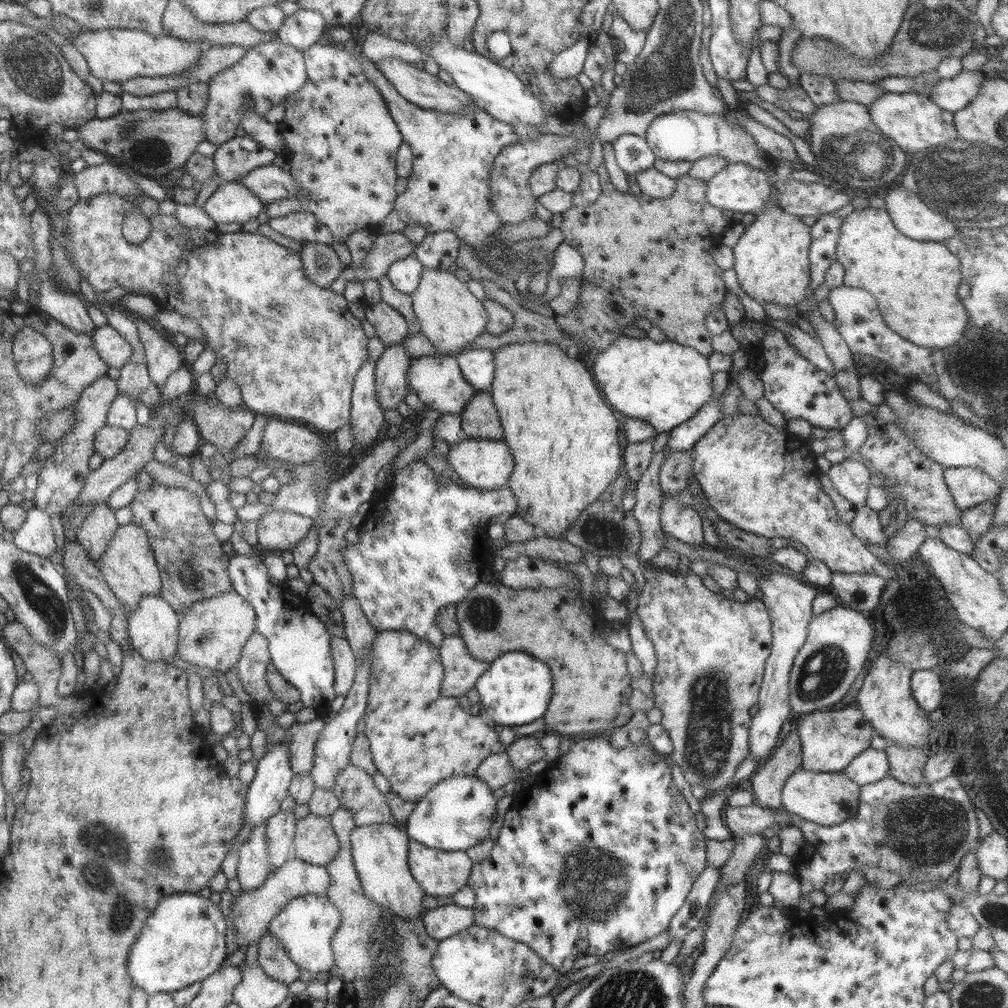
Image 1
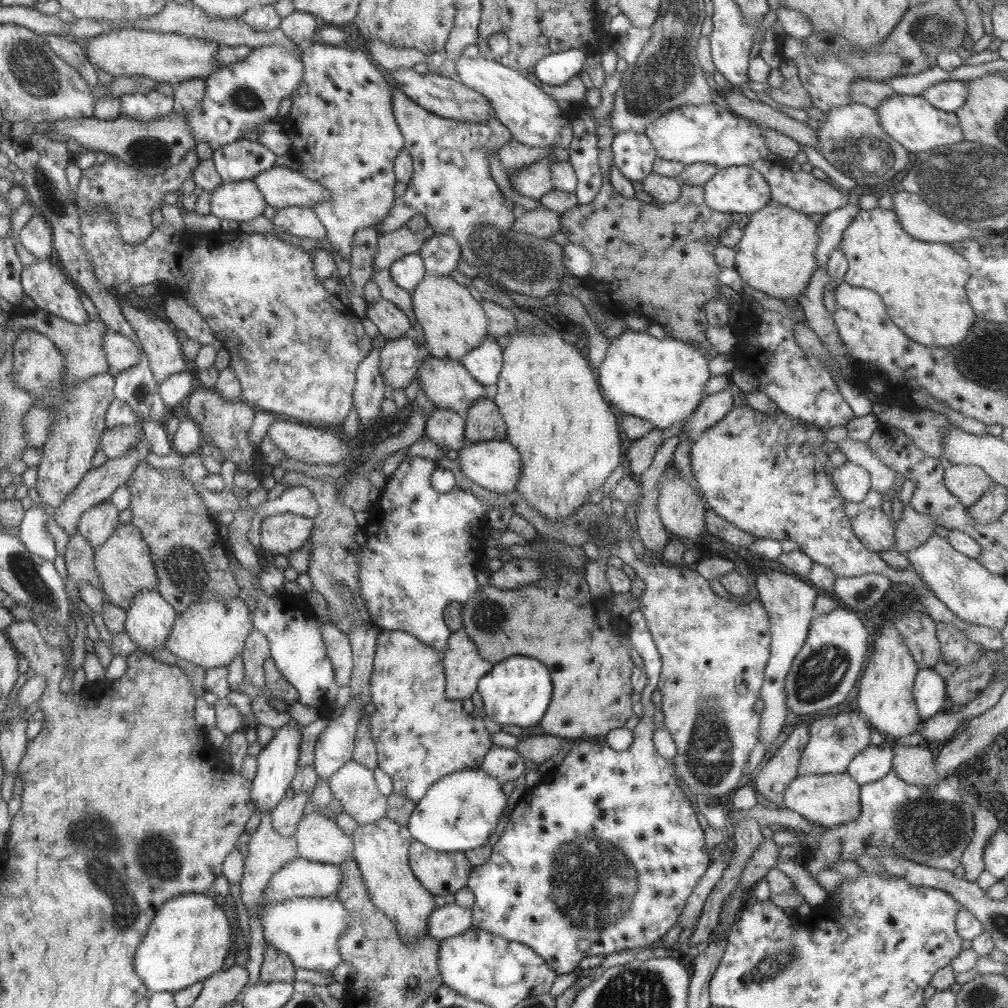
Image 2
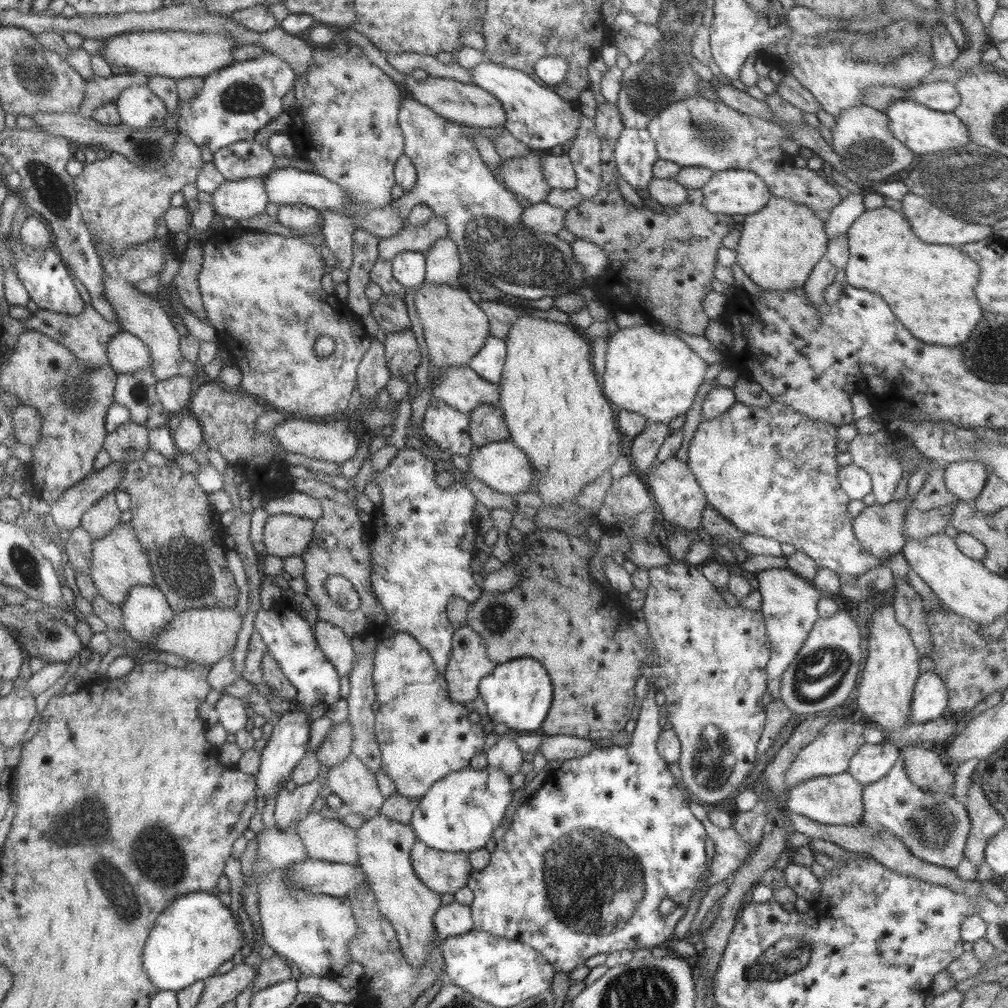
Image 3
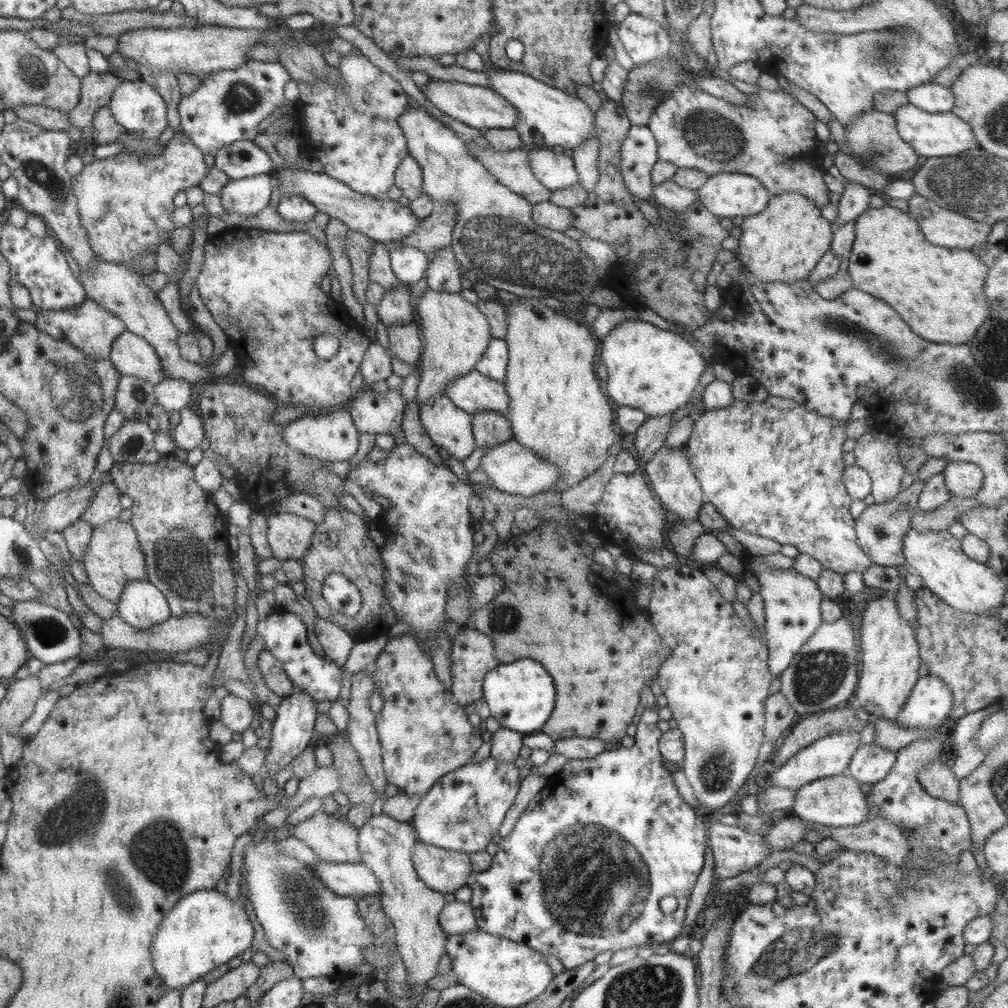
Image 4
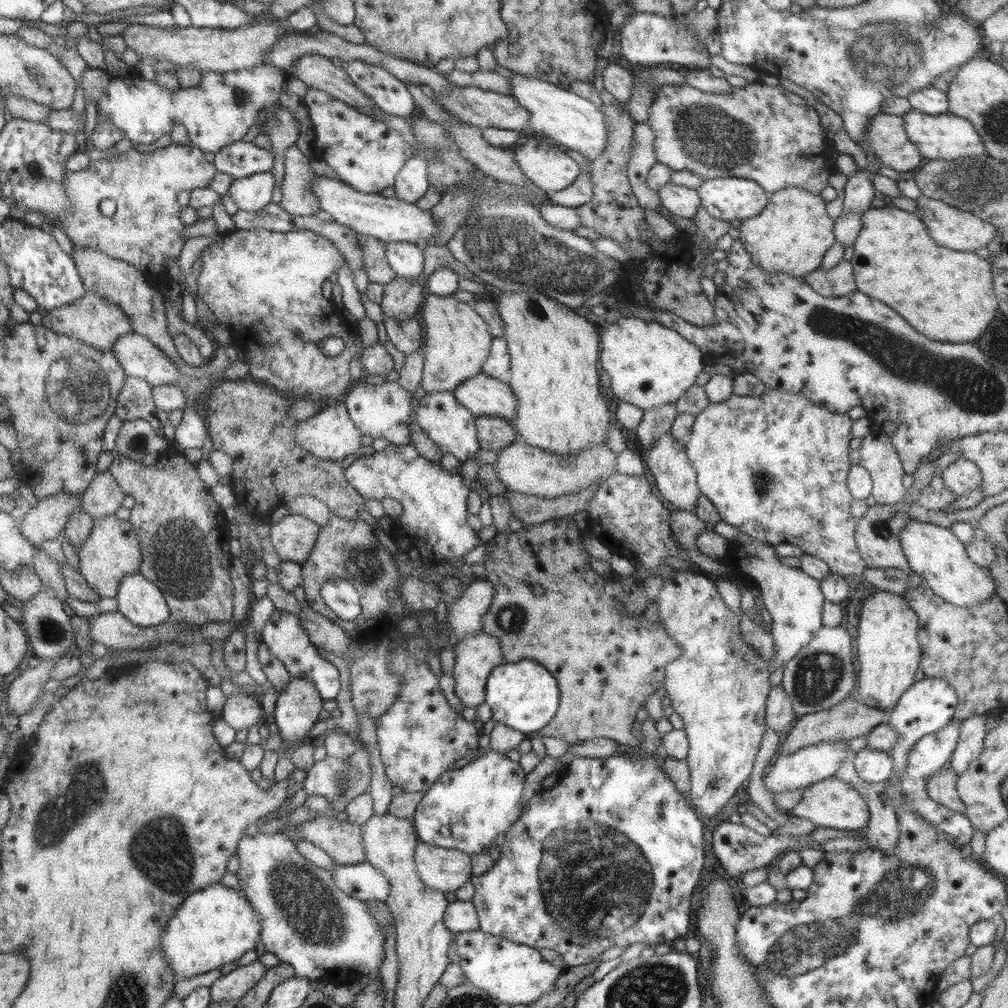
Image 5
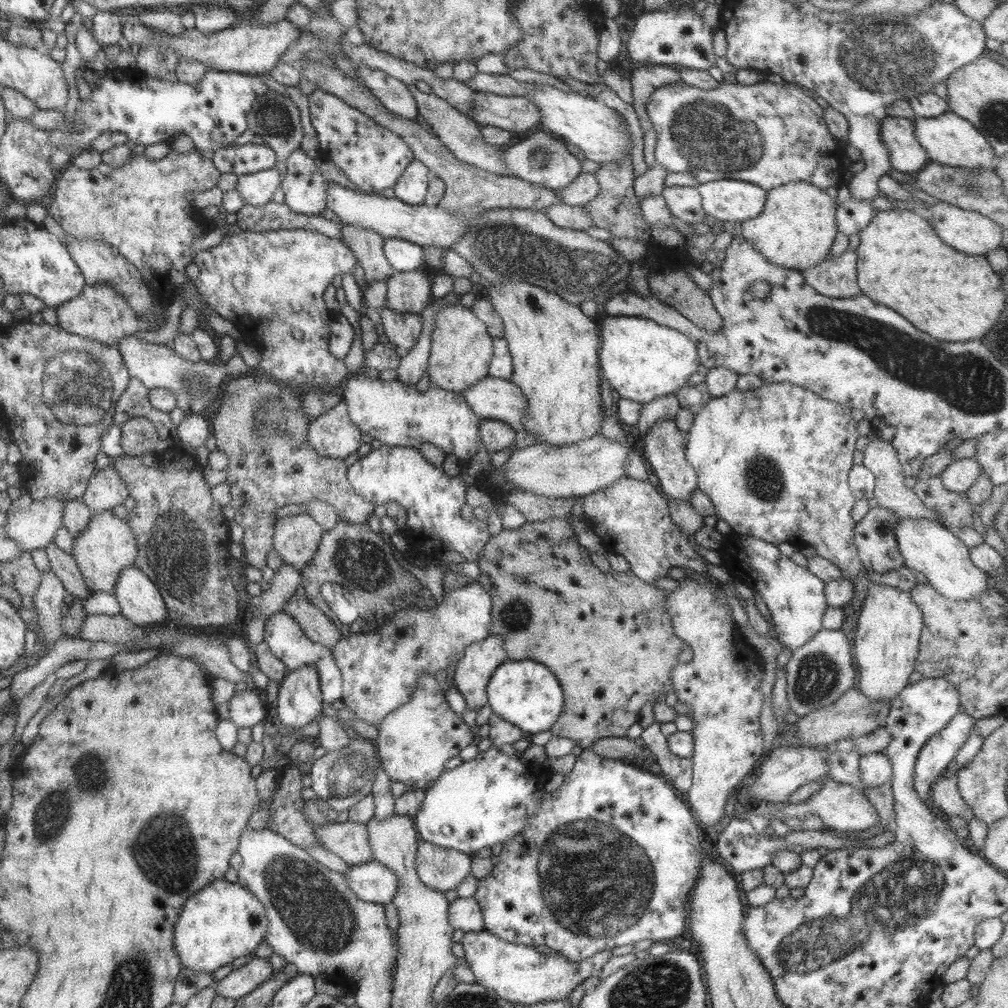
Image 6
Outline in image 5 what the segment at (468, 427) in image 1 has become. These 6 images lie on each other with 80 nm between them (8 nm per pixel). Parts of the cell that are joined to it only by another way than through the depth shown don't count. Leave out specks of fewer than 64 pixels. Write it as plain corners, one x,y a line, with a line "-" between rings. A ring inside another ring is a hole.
479,416
476,420
480,449
500,450
515,443
516,432
509,421
497,416

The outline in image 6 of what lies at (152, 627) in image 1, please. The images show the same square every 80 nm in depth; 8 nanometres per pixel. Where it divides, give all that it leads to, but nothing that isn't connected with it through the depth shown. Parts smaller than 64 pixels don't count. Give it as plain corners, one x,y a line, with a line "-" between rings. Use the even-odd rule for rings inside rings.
136,566
120,573
114,594
119,602
121,615
136,626
146,628
148,624
160,624
170,618
158,585

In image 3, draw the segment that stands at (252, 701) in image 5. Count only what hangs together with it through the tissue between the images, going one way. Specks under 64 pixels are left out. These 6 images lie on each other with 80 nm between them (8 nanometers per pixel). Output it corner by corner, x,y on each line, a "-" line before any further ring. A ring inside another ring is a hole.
222,694
218,702
215,703
218,711
218,723
226,732
235,734
238,730
251,727
252,711
249,707
244,707
240,698

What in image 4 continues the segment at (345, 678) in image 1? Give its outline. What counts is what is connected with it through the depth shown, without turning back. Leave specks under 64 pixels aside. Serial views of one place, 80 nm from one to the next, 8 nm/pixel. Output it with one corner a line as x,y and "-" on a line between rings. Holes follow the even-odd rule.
316,617
315,626
317,640
322,645
324,654
334,664
344,666
356,639
345,629
322,617

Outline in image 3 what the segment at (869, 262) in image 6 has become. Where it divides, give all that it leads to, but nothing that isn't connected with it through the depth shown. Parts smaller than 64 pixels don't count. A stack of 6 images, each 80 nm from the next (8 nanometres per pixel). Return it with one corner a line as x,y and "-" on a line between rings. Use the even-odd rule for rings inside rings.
889,207
865,210
847,230
849,259
845,284
880,294
896,318
926,344
956,346
970,338
982,308
974,296
980,266
961,250
924,244
913,234
902,211

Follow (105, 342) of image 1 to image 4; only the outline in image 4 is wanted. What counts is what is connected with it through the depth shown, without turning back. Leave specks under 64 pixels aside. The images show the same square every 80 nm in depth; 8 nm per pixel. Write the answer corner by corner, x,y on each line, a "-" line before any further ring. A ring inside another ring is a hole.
126,331
113,345
110,350
109,360
112,362
112,365
116,366
116,369
120,370
120,375
138,377
151,382
153,385
157,385
159,382
168,379
165,376
166,373
164,373
162,365
160,365
162,361
158,359
156,351
144,338

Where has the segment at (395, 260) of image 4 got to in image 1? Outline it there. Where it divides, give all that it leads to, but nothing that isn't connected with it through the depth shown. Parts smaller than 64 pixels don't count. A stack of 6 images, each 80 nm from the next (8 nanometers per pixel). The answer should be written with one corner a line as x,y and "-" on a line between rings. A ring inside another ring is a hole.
411,255
393,262
386,275
396,290
411,296
420,285
422,271
423,264

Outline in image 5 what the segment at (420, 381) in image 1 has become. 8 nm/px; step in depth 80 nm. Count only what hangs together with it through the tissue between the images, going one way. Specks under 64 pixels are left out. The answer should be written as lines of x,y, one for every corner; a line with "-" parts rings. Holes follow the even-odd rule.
484,372
460,383
453,393
477,417
497,416
510,422
516,412
517,398
512,387

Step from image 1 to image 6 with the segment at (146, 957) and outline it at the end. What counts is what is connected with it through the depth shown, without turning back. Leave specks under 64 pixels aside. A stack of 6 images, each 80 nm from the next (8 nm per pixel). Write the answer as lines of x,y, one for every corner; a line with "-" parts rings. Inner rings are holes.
224,878
208,884
200,890
200,896
191,897
188,908
183,908
179,921
174,924
175,948
183,968
213,973
220,966
252,954
265,938
269,927
267,910
246,886
230,883

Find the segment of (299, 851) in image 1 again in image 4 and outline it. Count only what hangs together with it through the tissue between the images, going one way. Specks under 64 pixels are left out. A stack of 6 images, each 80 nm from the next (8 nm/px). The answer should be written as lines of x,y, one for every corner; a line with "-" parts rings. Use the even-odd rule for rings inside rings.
329,808
317,811
311,818
292,827
292,836
308,845
318,855
320,861
356,864
363,859
359,848
359,829
346,821
332,818

